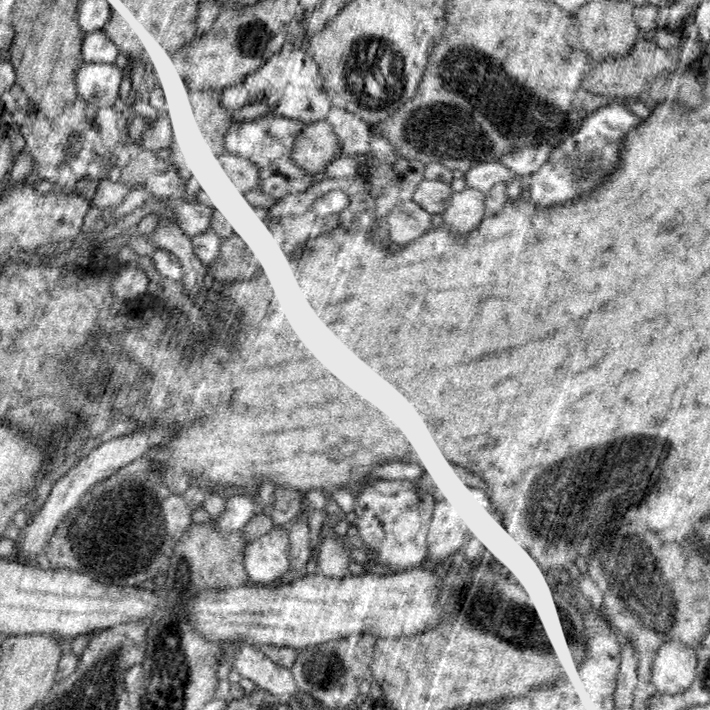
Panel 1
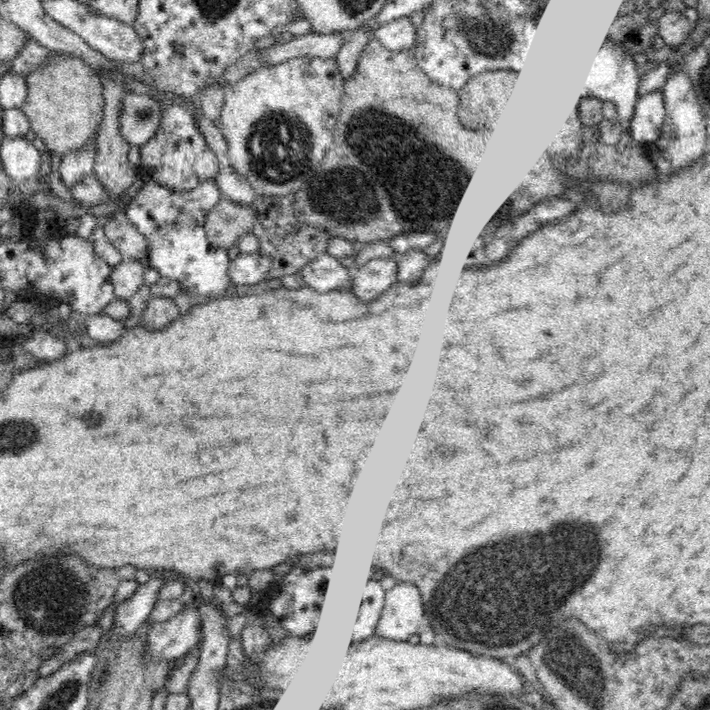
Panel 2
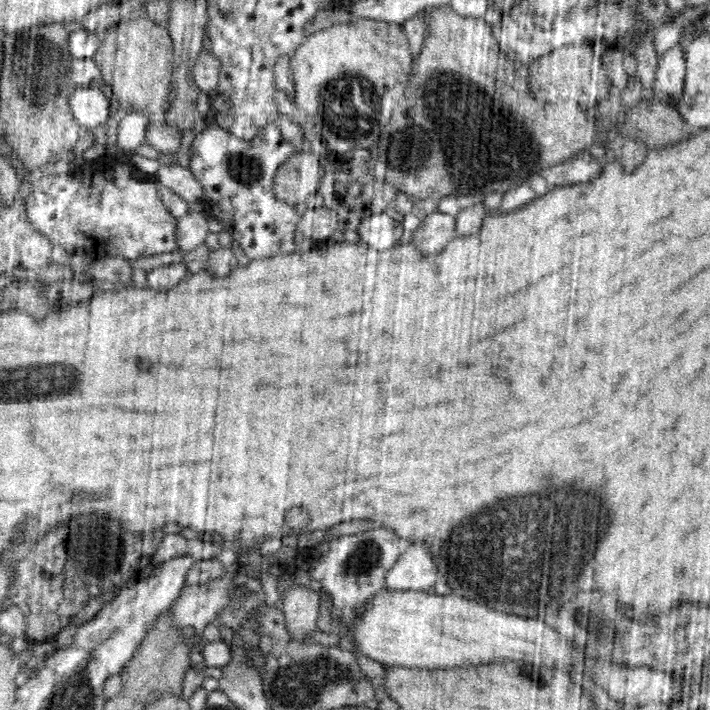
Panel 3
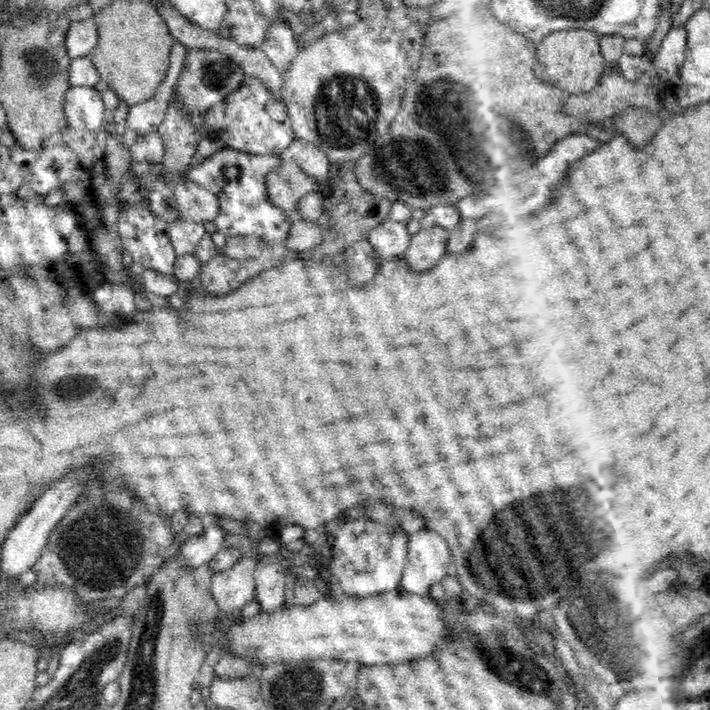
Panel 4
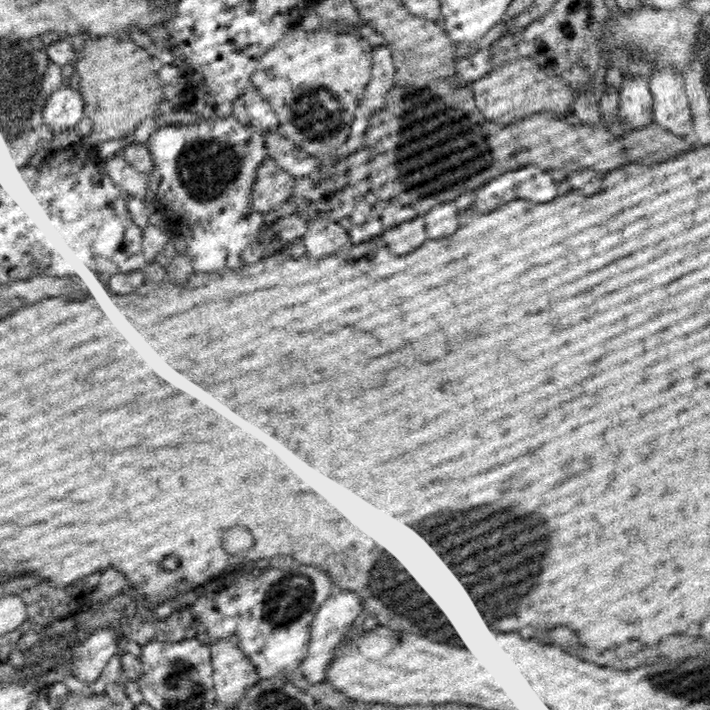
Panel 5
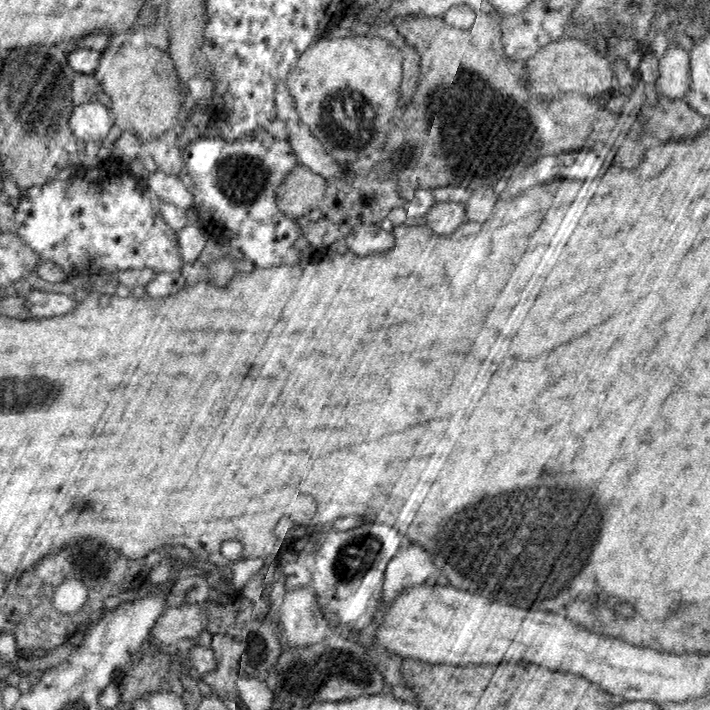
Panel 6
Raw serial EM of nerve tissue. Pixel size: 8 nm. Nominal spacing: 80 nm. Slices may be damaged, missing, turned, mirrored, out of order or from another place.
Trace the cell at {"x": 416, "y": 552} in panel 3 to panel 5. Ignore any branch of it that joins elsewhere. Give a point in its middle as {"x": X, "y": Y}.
{"x": 330, "y": 625}

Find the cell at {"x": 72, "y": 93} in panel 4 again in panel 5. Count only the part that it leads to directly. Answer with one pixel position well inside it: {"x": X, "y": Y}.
{"x": 64, "y": 111}

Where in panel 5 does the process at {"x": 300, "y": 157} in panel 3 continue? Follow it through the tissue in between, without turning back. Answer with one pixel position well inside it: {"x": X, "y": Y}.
{"x": 273, "y": 188}

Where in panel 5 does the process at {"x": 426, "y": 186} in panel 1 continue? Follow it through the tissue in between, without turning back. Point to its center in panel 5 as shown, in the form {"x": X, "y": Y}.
{"x": 323, "y": 238}

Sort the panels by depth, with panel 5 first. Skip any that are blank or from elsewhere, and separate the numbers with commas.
5, 6, 3, 2, 4, 1

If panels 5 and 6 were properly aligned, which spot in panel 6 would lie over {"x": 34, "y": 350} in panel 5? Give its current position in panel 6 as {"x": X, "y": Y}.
{"x": 85, "y": 344}

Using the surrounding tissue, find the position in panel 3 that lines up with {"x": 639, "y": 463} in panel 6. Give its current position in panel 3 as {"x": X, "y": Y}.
{"x": 635, "y": 474}

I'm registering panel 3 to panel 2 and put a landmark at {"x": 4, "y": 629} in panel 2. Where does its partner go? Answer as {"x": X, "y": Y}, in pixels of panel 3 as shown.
{"x": 49, "y": 573}

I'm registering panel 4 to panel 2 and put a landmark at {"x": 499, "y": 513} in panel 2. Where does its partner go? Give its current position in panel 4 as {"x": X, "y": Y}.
{"x": 521, "y": 471}

